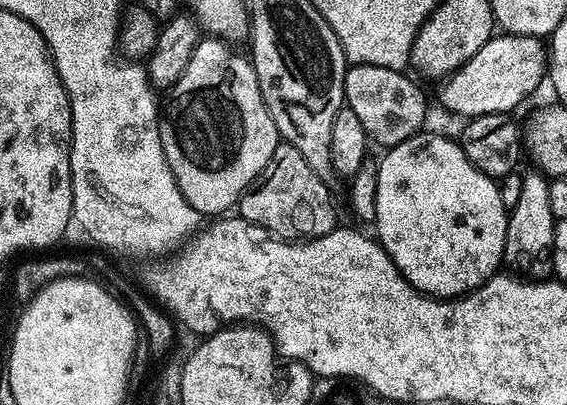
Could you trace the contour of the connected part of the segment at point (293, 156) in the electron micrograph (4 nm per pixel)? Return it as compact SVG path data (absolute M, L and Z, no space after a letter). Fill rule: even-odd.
M279 143L258 180L242 193L236 209L245 221L264 227L279 239L323 237L336 228L334 201L326 185L329 184L308 167L308 159L296 147Z

